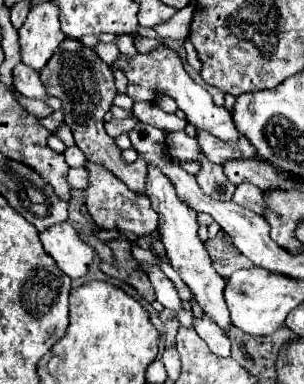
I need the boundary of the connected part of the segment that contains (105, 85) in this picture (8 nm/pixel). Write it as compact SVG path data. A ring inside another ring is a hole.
M66 38L60 44L60 48L54 52L52 60L48 60L44 70L40 72L40 80L46 86L48 96L56 96L62 100L64 122L70 126L76 146L84 152L86 160L104 164L104 168L108 168L114 176L118 176L118 180L122 180L128 188L132 188L132 192L140 192L146 196L146 184L144 184L144 176L148 172L146 162L142 162L142 156L138 155L136 162L126 164L124 158L120 156L122 150L104 132L102 116L110 110L112 100L116 96L112 68L106 62L102 62L92 48L82 46L78 40Z

